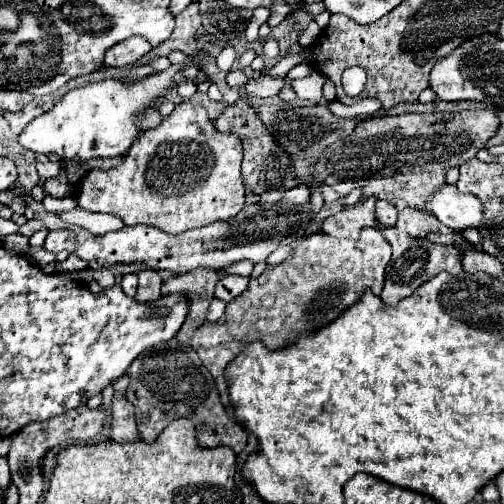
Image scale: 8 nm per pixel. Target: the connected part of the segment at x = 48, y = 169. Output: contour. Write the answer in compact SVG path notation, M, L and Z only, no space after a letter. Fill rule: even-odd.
M36 154L36 168L38 168L38 174L42 180L48 180L48 178L56 178L60 174L60 164L58 162L50 162L46 156L42 154Z

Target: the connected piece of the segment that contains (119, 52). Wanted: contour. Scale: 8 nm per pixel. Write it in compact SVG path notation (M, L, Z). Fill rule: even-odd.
M130 36L130 38L118 42L116 46L112 46L106 52L104 66L116 66L116 68L132 66L136 60L140 60L150 50L152 50L152 46L150 46L150 42L146 38L142 38L142 36Z

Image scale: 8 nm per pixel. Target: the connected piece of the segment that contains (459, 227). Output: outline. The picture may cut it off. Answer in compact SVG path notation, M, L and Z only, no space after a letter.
M444 184L426 202L428 212L432 212L448 228L462 232L466 228L484 226L484 206L472 194L462 194L456 186Z

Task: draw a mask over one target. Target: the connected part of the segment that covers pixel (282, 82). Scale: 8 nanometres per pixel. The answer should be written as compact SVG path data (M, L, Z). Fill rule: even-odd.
M262 74L260 78L252 80L246 84L246 94L256 94L256 96L278 96L278 92L286 86L286 76L282 78L272 78L268 74Z

